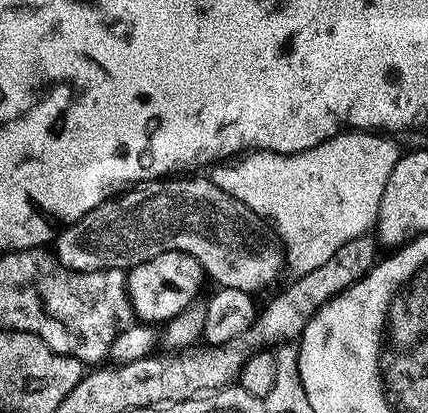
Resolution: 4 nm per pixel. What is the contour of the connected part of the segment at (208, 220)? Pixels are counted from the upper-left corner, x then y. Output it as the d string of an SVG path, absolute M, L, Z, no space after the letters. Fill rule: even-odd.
M182 175L177 179L148 181L125 190L117 199L100 203L100 207L88 211L88 215L78 221L69 222L57 234L52 245L54 256L64 267L83 273L101 269L129 271L140 263L156 259L156 255L161 253L187 253L202 264L205 276L212 277L215 286L257 294L257 289L272 284L278 271L283 270L283 250L268 232L267 222L257 217L248 207L244 207L240 199L232 199L232 195L220 191L220 187L213 185L205 176L198 176L202 175Z

